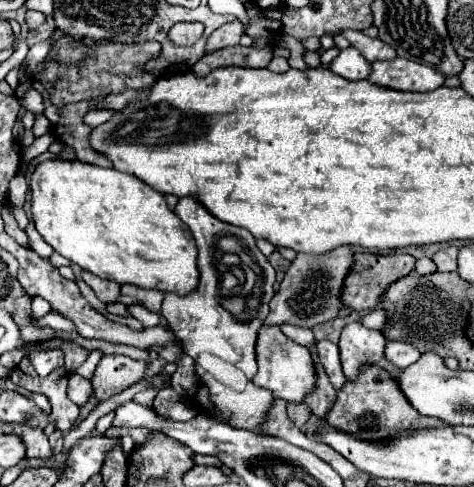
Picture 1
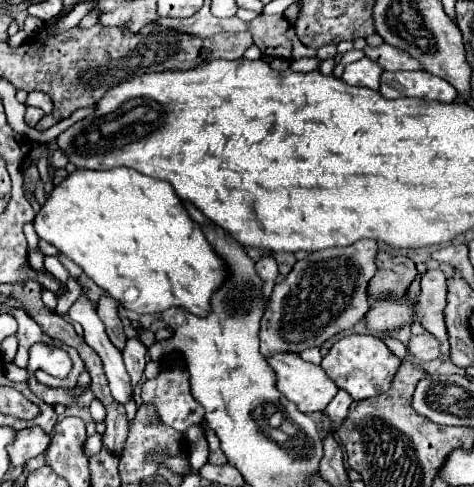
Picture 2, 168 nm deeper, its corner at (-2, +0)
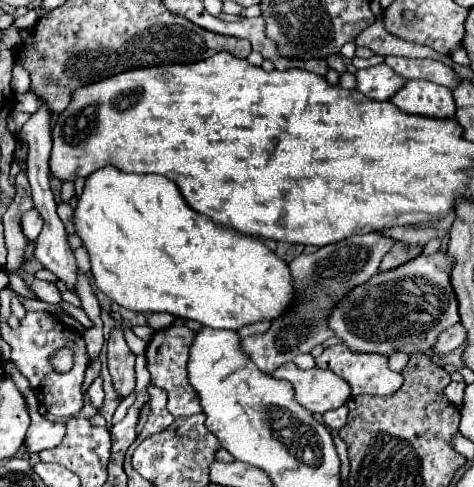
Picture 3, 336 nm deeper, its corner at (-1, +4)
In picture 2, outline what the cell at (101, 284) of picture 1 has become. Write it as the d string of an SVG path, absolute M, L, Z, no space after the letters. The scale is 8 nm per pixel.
M103 295L103 297L99 299L97 313L99 313L101 321L103 321L105 327L107 327L109 339L115 343L115 347L119 347L119 351L123 351L127 339L125 339L125 335L123 335L123 325L121 325L121 319L119 319L119 301L113 299L111 295Z

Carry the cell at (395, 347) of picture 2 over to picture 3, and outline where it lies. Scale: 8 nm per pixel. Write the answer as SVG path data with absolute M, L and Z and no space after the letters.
M394 353L394 355L390 355L390 369L396 371L396 373L402 373L404 367L406 367L406 363L408 363L408 359L410 359L410 355L406 355L406 353Z

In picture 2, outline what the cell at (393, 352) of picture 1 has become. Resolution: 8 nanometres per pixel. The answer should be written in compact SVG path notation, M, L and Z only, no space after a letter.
M413 335L407 343L407 357L417 361L431 361L439 357L439 341L433 335Z

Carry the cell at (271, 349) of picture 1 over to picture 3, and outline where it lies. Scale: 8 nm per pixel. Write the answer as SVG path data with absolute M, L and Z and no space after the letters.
M286 363L272 373L276 379L286 379L294 385L296 399L312 413L326 413L342 407L350 399L350 385L338 379L332 371L308 369L302 371L294 363Z

